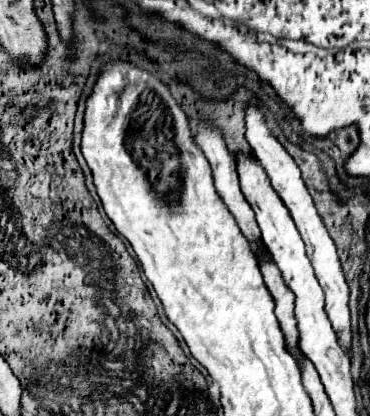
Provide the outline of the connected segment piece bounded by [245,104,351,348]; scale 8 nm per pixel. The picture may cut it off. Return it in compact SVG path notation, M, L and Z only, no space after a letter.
M247 104L245 106L245 138L249 142L249 146L253 148L255 156L259 158L259 162L263 164L267 176L271 178L271 184L273 188L277 190L277 194L281 196L281 200L285 202L285 206L289 208L295 224L297 224L297 230L301 230L301 238L305 240L305 248L307 248L307 256L315 268L315 276L325 292L325 312L333 324L333 330L337 332L337 338L339 342L345 346L345 348L351 348L351 314L349 314L349 286L345 282L345 274L343 274L343 268L341 268L341 262L339 262L339 256L337 256L337 248L335 248L335 242L333 238L329 236L315 204L313 204L313 198L311 194L307 192L307 186L305 182L301 180L301 172L299 172L299 166L295 164L295 160L291 158L291 154L283 148L283 144L269 132L267 128L267 120L265 120L265 114L253 106L253 104Z

